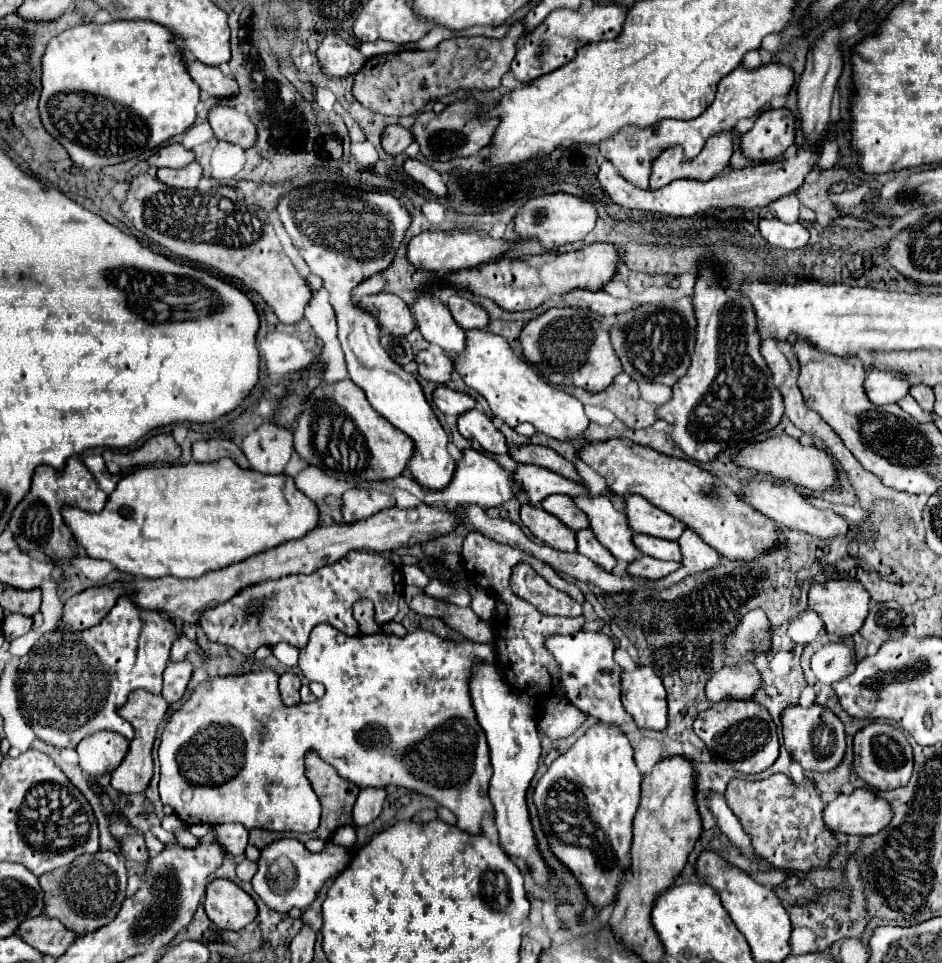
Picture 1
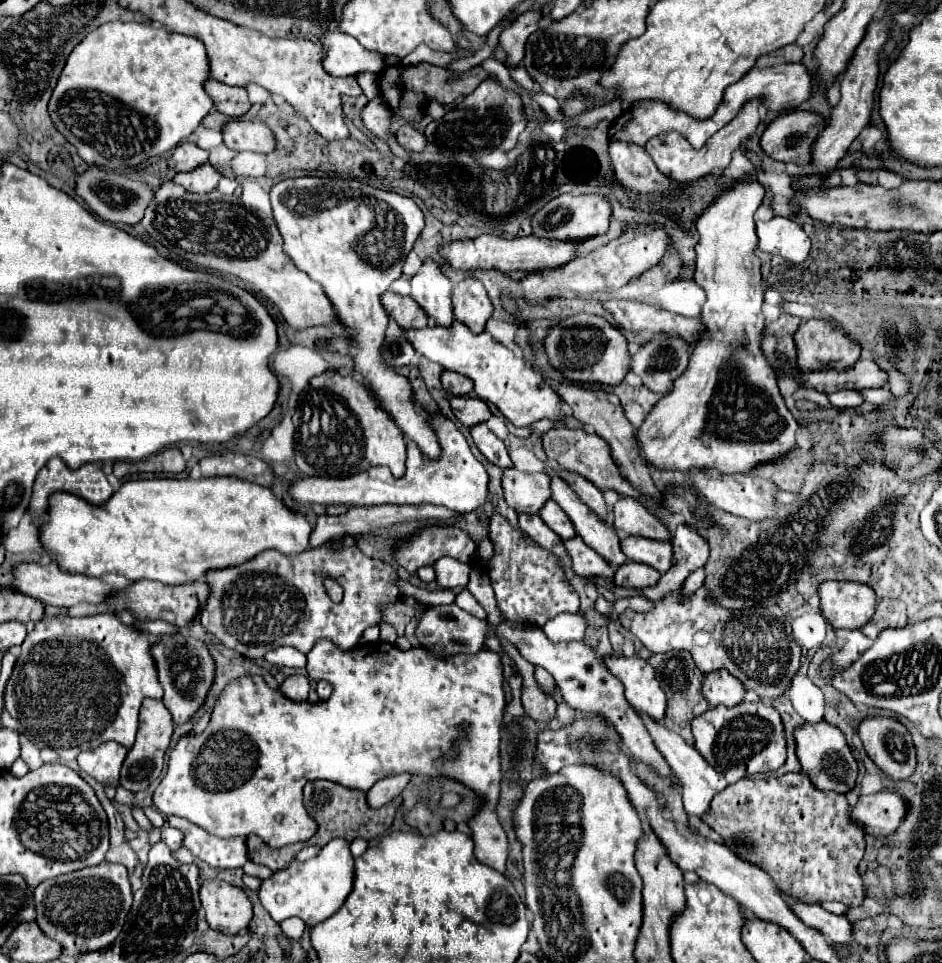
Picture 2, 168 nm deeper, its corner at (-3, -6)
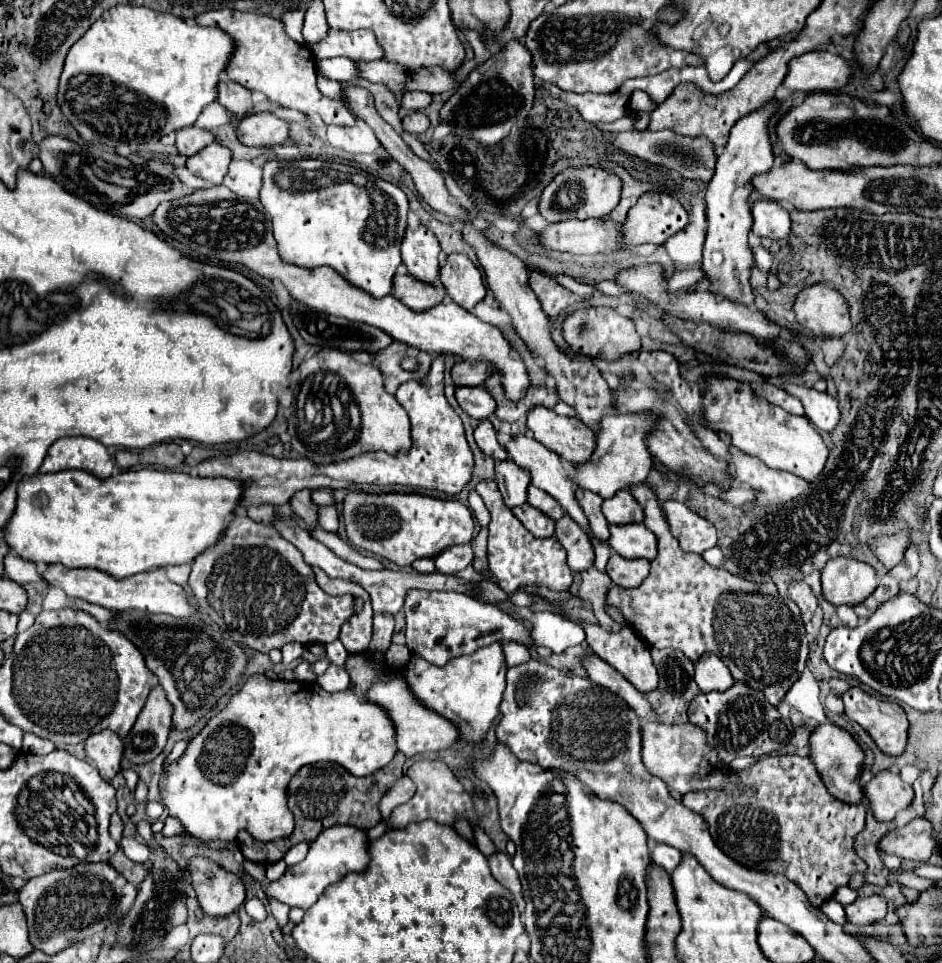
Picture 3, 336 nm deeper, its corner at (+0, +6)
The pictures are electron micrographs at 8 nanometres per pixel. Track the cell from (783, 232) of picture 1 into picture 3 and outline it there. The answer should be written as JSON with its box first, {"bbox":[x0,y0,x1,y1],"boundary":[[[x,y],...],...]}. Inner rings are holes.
{"bbox":[751,200,791,240],"boundary":[[[757,200],[751,212],[753,212],[753,228],[751,228],[753,234],[771,240],[789,238],[791,218],[783,206],[779,206],[773,200]]]}

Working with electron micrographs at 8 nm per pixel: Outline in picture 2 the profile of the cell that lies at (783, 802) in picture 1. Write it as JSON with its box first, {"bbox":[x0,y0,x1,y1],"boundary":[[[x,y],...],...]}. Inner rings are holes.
{"bbox":[702,772,866,908],"boundary":[[[802,772],[776,778],[742,778],[718,792],[702,820],[716,830],[740,858],[766,870],[778,890],[804,904],[840,900],[852,908],[866,898],[858,862],[866,840],[864,830],[850,820],[844,794],[820,792]]]}

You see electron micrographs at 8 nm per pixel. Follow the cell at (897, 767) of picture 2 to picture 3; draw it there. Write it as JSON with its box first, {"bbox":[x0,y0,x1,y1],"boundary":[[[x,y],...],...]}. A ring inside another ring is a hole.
{"bbox":[841,688,909,756],"boundary":[[[849,688],[841,696],[841,700],[845,702],[845,714],[873,738],[873,742],[879,746],[881,752],[885,752],[887,756],[899,756],[905,750],[909,722],[907,722],[905,710],[897,702],[883,702],[875,696],[869,696],[861,688]]]}

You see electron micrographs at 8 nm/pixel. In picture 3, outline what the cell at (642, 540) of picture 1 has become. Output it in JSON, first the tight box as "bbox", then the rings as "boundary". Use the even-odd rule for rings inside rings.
{"bbox":[609,524,657,558],"boundary":[[[643,524],[611,526],[609,546],[623,558],[647,558],[657,556],[657,538]]]}

